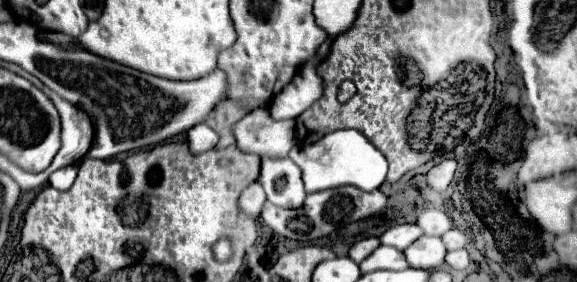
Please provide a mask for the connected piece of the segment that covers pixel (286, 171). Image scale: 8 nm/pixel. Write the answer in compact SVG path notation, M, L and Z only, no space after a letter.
M262 158L260 184L268 200L280 208L300 208L306 198L300 168L290 160L268 160Z

